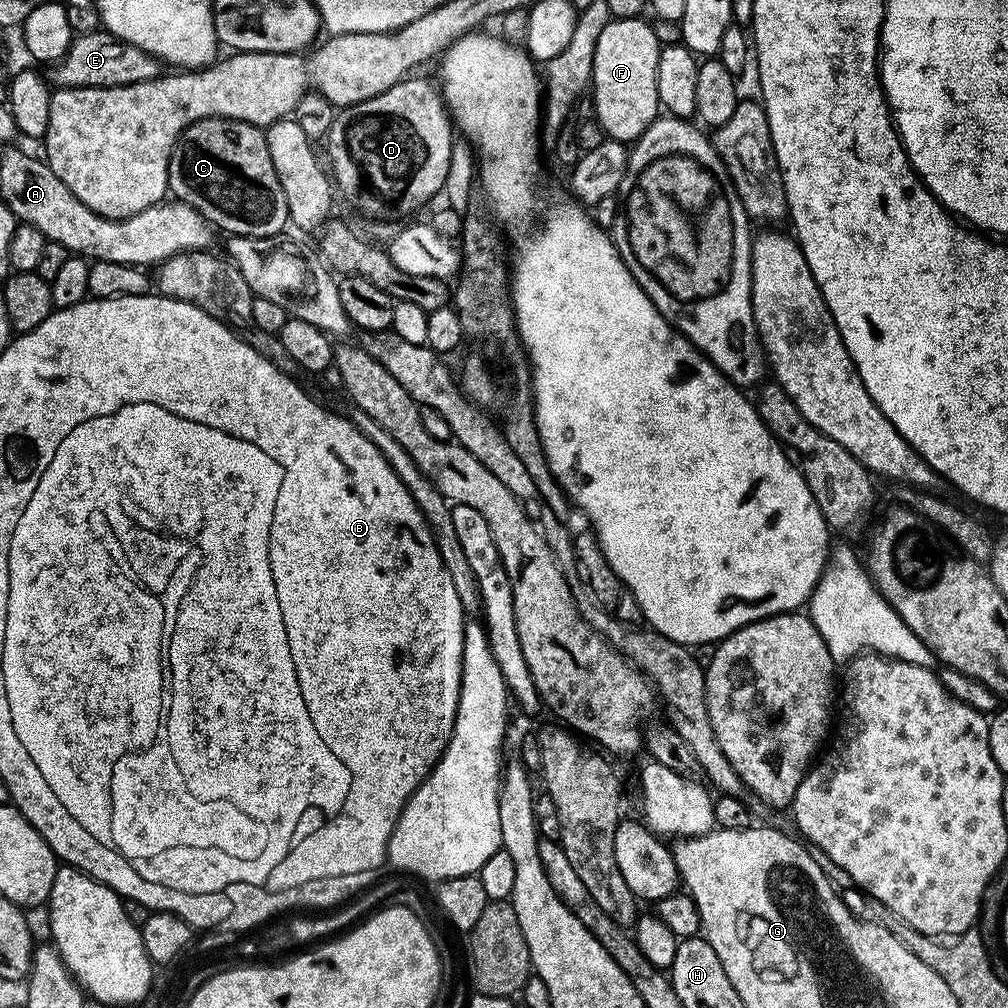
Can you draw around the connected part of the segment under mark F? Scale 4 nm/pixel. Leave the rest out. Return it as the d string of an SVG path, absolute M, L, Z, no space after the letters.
M612 18L598 35L590 79L590 92L596 99L595 119L611 139L635 142L657 119L661 111L658 98L658 58L662 41L644 18Z

